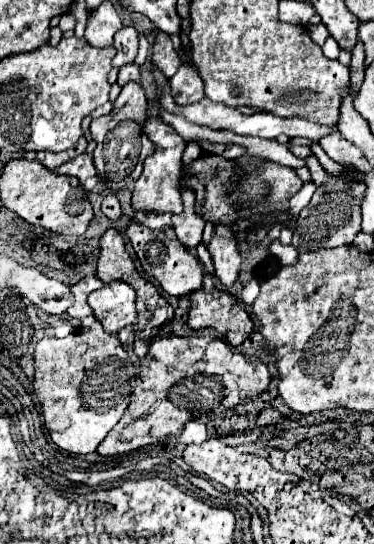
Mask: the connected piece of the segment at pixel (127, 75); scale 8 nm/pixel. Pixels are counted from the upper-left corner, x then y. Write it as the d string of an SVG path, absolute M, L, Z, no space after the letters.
M131 63L131 65L123 65L123 69L119 69L119 85L125 85L129 81L141 81L139 77L139 65Z

